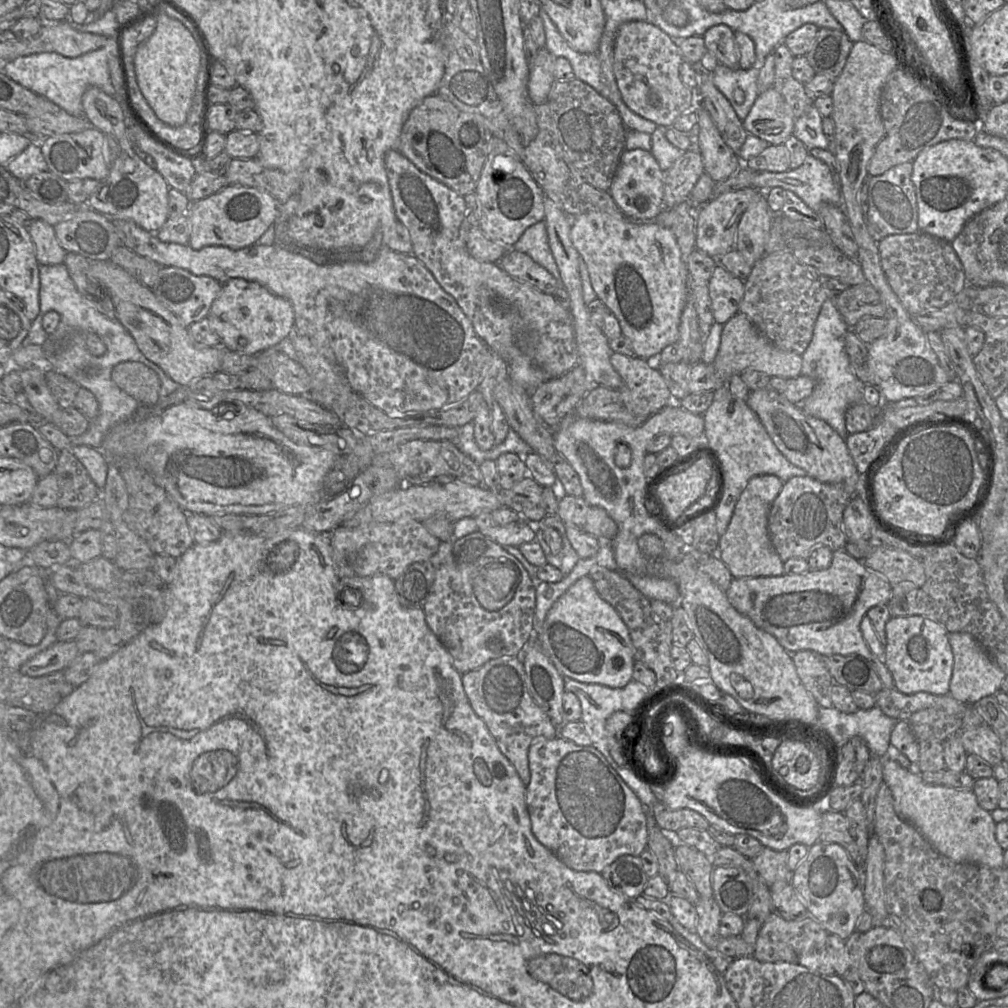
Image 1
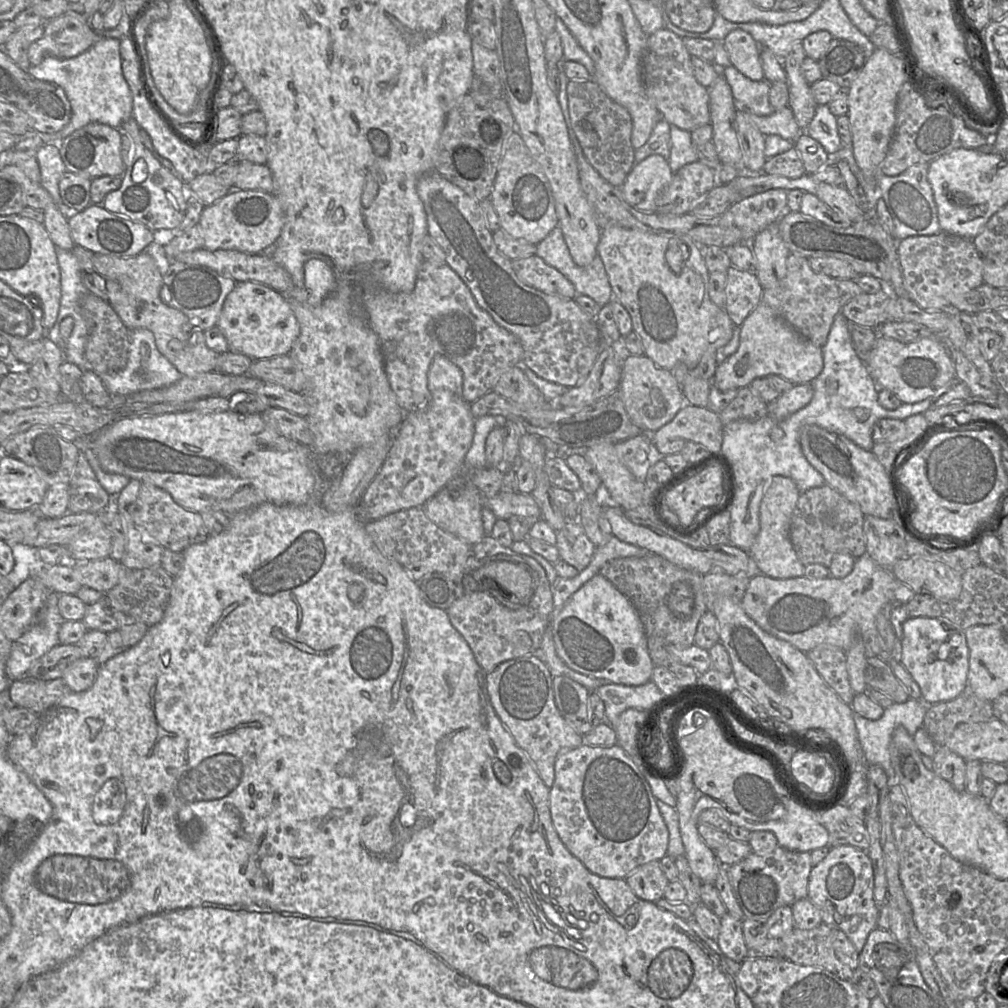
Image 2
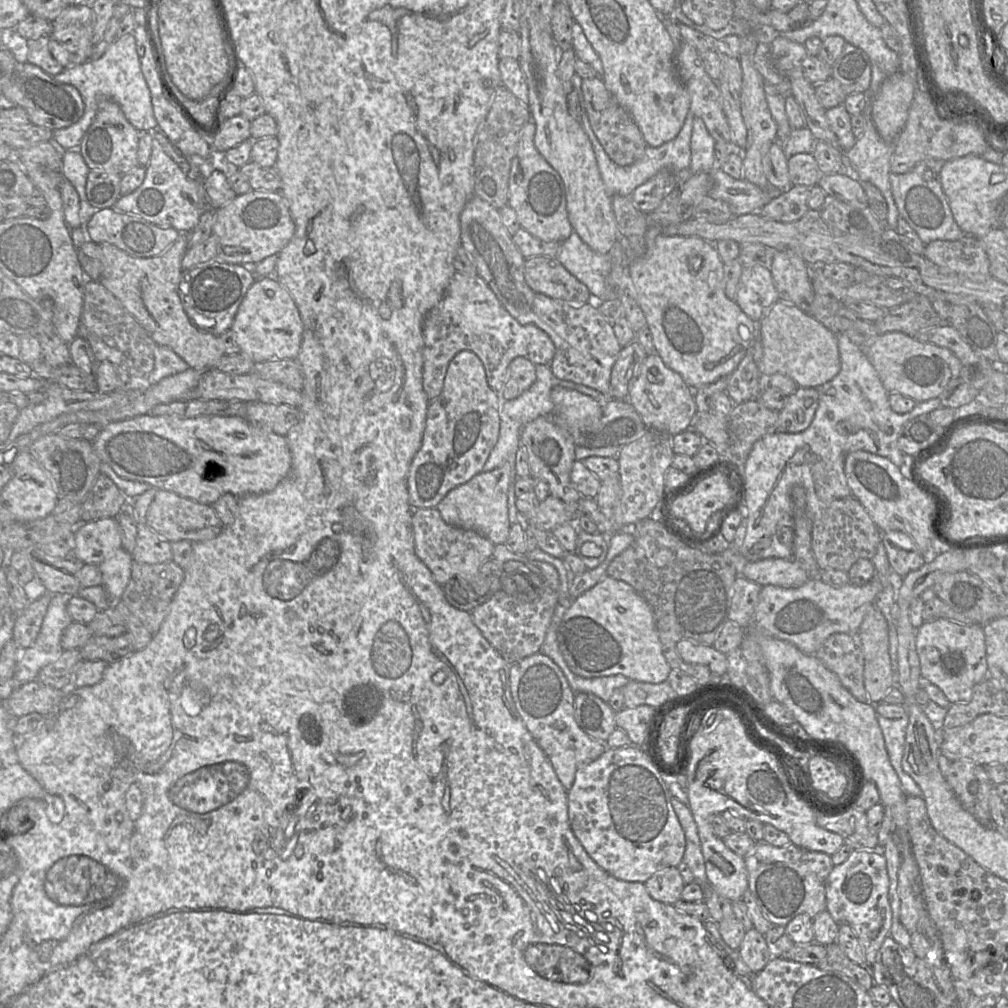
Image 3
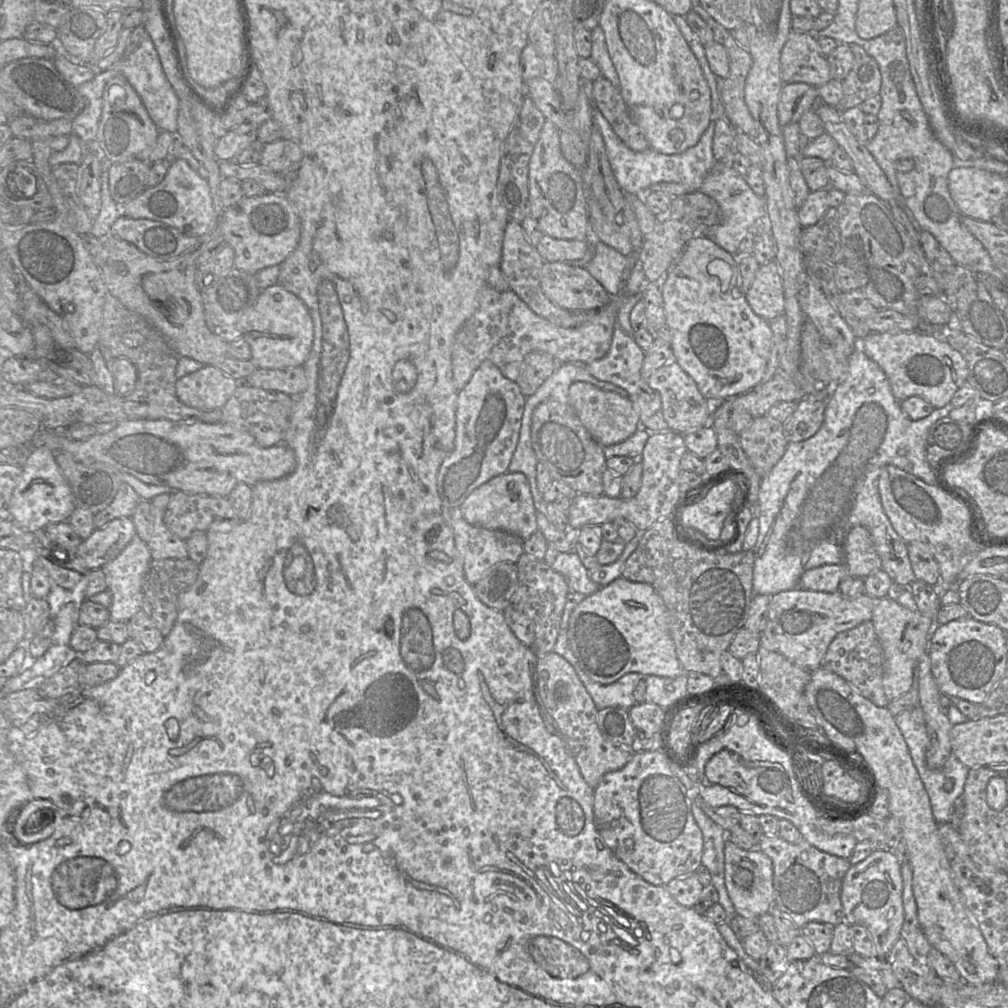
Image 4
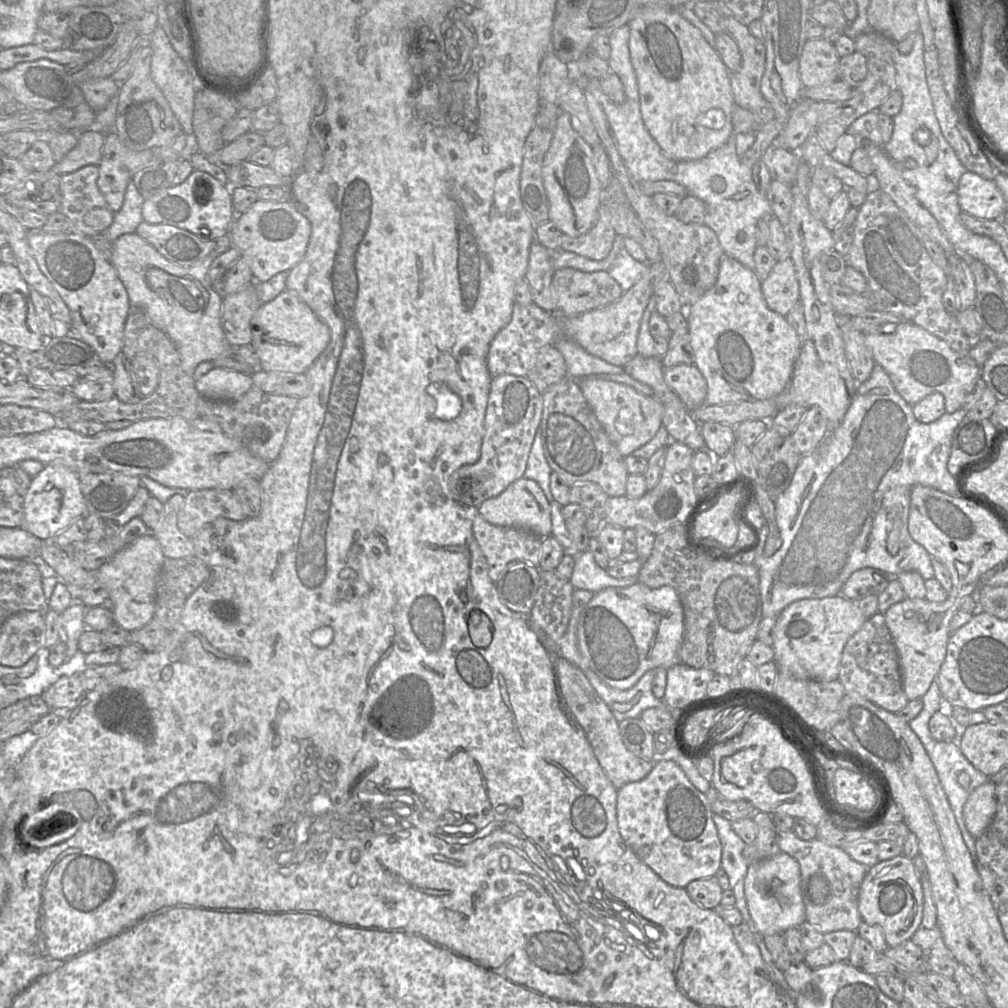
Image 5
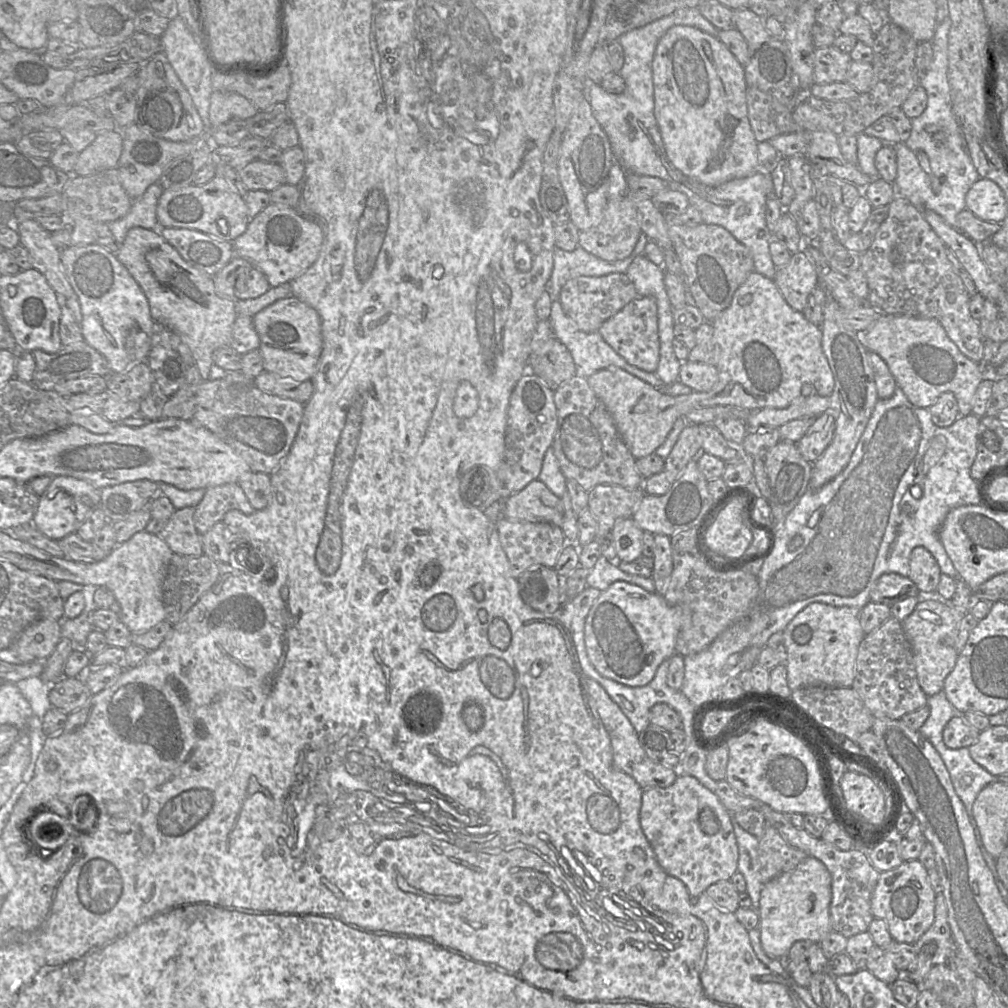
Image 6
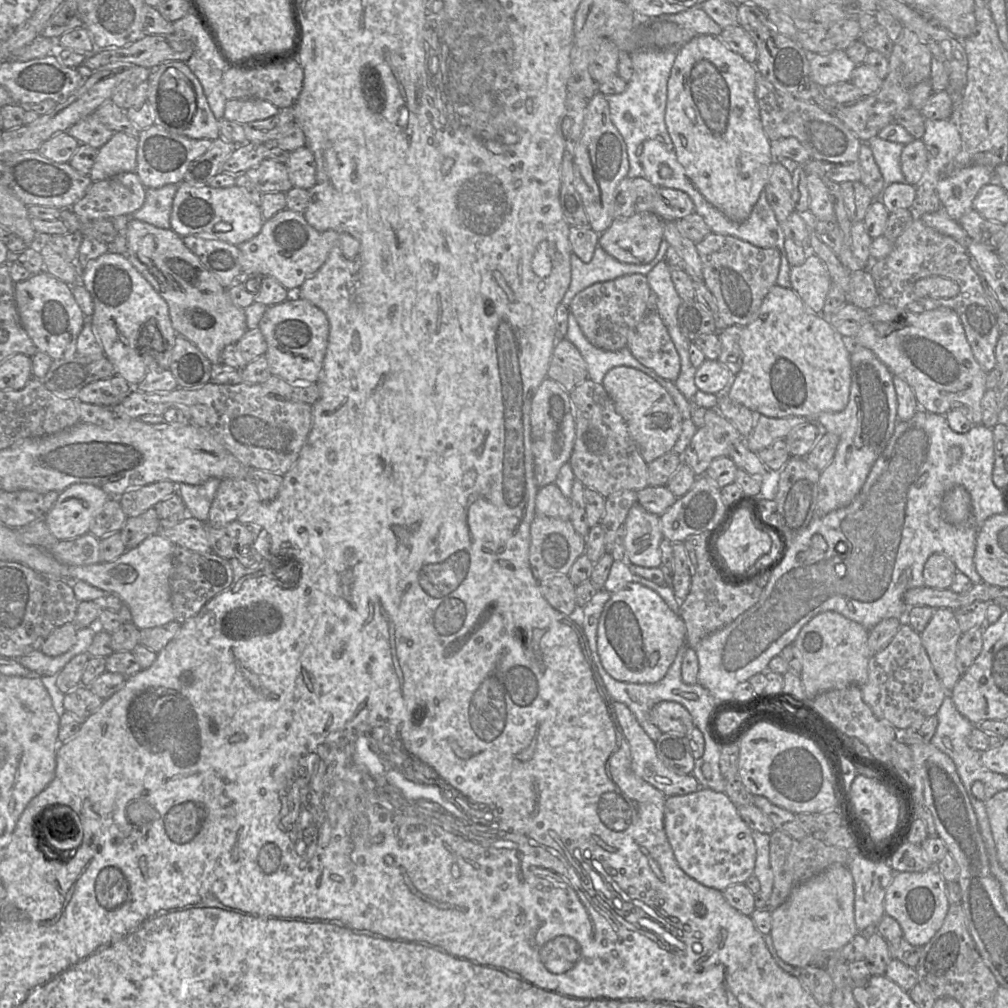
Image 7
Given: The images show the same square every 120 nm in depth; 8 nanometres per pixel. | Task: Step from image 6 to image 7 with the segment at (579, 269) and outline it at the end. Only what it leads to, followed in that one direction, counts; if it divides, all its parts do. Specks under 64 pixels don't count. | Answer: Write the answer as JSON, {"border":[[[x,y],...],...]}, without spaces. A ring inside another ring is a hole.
{"border":[[[663,241],[655,259],[647,264],[621,262],[605,252],[599,245],[595,249],[593,257],[589,262],[584,262],[572,253],[570,256],[571,282],[563,297],[562,303],[568,307],[577,293],[592,284],[614,280],[632,273],[646,275],[659,261],[664,261],[668,247],[668,243]]]}

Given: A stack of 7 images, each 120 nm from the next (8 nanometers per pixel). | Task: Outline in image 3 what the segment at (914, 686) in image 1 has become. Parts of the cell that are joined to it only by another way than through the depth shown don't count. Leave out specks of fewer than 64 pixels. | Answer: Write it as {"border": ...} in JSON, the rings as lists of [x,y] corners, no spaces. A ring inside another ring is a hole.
{"border":[[[949,619],[924,621],[916,631],[916,651],[922,678],[937,686],[951,703],[968,702],[974,687],[988,674],[985,635],[982,625]]]}

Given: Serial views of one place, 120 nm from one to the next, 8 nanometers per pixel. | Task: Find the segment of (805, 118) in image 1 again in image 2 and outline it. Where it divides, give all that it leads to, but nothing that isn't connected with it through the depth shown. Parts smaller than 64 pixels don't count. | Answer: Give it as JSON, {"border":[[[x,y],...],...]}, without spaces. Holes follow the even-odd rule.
{"border":[[[828,104],[817,105],[815,115],[809,125],[804,129],[804,131],[809,136],[817,140],[829,155],[839,151],[842,146],[837,129],[837,116],[831,113]]]}

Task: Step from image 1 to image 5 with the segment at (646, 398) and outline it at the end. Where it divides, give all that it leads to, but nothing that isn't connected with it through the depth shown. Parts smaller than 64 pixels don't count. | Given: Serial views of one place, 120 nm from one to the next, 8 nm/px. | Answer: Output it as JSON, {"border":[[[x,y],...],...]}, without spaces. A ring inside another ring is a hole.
{"border":[[[678,364],[663,374],[666,384],[678,395],[686,408],[693,412],[704,404],[707,380],[694,364]]]}

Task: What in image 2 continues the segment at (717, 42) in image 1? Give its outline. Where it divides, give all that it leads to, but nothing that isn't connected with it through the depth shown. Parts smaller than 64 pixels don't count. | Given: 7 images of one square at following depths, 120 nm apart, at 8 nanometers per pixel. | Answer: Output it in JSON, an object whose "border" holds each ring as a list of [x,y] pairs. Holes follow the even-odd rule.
{"border":[[[740,29],[733,30],[722,43],[733,67],[751,80],[764,79],[760,46],[749,33]]]}

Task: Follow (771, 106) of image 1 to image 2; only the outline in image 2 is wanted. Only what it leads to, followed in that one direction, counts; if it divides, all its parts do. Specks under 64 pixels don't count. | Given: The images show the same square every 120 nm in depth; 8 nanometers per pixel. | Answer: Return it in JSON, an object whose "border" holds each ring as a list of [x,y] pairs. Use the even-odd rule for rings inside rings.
{"border":[[[786,106],[775,110],[767,116],[751,116],[751,122],[763,135],[775,134],[787,140],[795,141],[800,132],[804,130],[799,127],[792,110]]]}

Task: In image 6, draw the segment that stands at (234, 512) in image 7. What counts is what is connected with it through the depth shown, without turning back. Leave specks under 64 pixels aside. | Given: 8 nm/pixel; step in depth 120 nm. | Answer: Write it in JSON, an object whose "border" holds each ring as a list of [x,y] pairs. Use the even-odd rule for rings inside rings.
{"border":[[[229,483],[209,487],[194,508],[194,524],[203,535],[213,525],[222,521],[230,510],[239,510],[244,514],[252,514],[255,509],[250,504],[239,483]]]}

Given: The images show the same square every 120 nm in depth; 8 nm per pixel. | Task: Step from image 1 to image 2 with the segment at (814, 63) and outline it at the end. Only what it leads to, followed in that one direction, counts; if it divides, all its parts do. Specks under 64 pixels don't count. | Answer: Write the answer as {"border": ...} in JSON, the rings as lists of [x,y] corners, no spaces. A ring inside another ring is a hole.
{"border":[[[833,38],[817,62],[823,78],[847,90],[861,72],[866,57],[856,43]]]}

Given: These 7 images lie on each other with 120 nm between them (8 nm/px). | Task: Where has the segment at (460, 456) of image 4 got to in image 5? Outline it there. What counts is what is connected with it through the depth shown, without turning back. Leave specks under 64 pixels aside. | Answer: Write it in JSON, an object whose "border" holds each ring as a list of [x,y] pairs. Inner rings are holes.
{"border":[[[501,374],[492,378],[480,457],[477,462],[457,469],[449,479],[449,489],[462,505],[478,507],[485,499],[498,496],[510,484],[524,477],[542,413],[542,393],[527,376]]]}

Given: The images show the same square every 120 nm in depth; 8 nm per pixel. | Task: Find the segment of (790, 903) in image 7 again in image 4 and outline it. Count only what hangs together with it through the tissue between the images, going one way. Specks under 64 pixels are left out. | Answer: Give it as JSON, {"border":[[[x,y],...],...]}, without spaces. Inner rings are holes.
{"border":[[[731,841],[724,847],[724,883],[736,912],[751,918],[772,913],[773,908],[773,865],[771,859],[758,848],[744,850]]]}

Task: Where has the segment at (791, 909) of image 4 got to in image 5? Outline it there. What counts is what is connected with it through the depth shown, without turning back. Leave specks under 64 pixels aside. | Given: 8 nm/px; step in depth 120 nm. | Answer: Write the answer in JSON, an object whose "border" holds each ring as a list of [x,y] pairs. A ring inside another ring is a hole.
{"border":[[[777,831],[777,845],[781,852],[799,863],[805,923],[823,934],[839,930],[857,931],[863,923],[858,910],[858,894],[868,867],[852,859],[841,847],[829,845],[817,837],[804,840],[792,831]]]}

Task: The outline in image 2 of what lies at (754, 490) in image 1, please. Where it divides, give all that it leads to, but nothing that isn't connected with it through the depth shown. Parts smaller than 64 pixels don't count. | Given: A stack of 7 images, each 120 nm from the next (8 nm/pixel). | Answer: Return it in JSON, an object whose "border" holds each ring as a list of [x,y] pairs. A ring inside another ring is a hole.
{"border":[[[785,476],[771,478],[760,504],[760,530],[747,551],[755,561],[760,574],[776,579],[804,576],[805,565],[800,562],[790,540],[790,525],[800,491],[796,483]]]}

